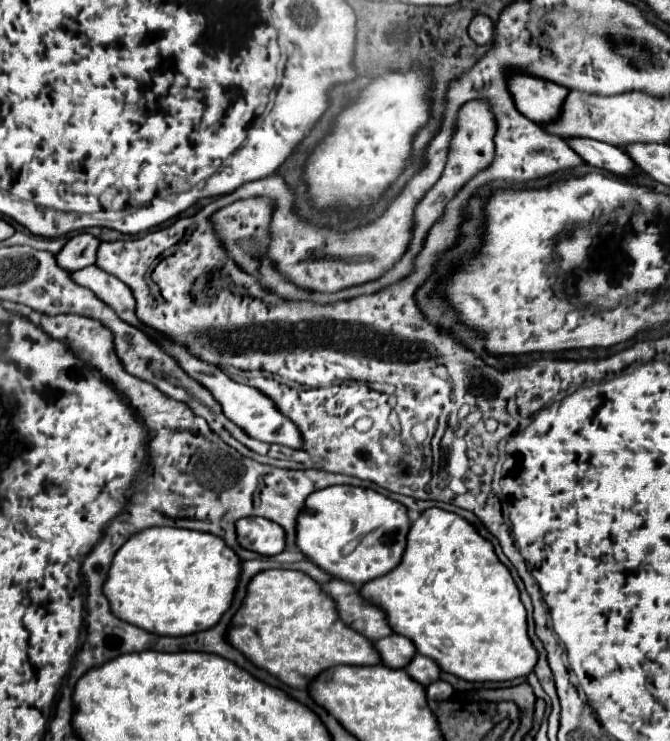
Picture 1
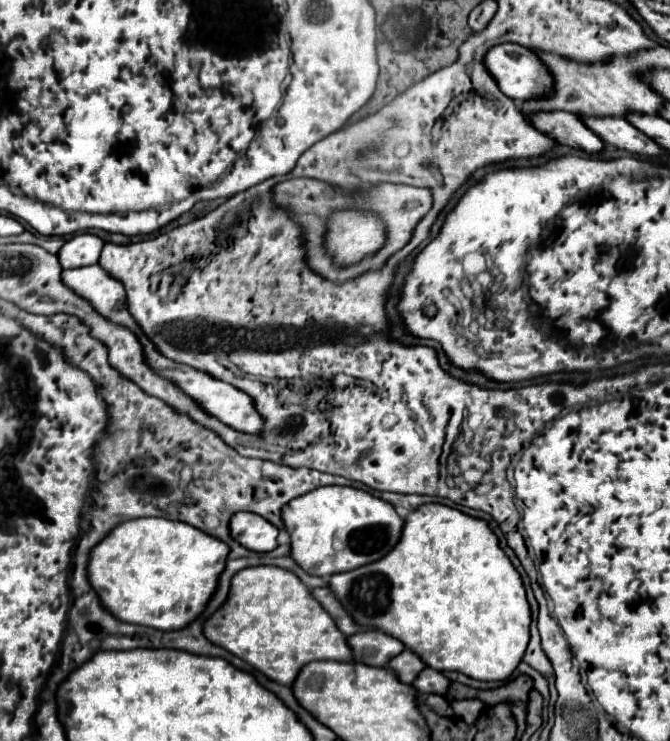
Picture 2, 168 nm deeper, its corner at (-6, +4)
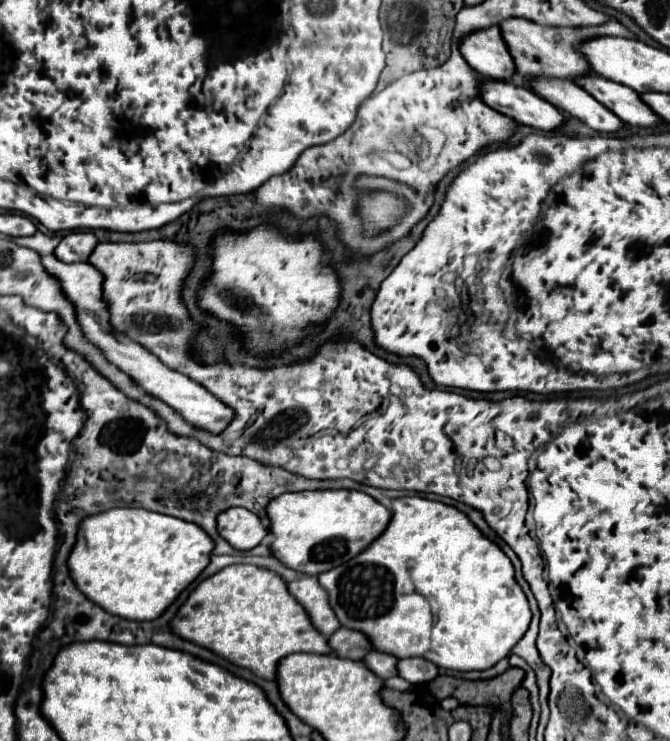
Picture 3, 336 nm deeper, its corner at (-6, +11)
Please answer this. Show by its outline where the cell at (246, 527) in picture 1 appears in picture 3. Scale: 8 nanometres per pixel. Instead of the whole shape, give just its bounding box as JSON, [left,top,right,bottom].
[218,508,268,550]

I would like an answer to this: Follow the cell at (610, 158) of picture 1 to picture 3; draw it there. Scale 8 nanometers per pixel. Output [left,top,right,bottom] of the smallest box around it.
[480,80,564,132]

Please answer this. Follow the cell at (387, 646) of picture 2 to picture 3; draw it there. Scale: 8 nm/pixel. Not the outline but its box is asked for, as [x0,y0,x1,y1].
[328,628,372,660]

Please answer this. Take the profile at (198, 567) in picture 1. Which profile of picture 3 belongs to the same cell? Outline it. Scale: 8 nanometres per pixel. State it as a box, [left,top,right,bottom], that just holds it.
[68,508,214,620]

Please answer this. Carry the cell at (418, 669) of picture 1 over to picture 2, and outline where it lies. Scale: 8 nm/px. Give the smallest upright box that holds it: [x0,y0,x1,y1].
[388,649,426,683]

